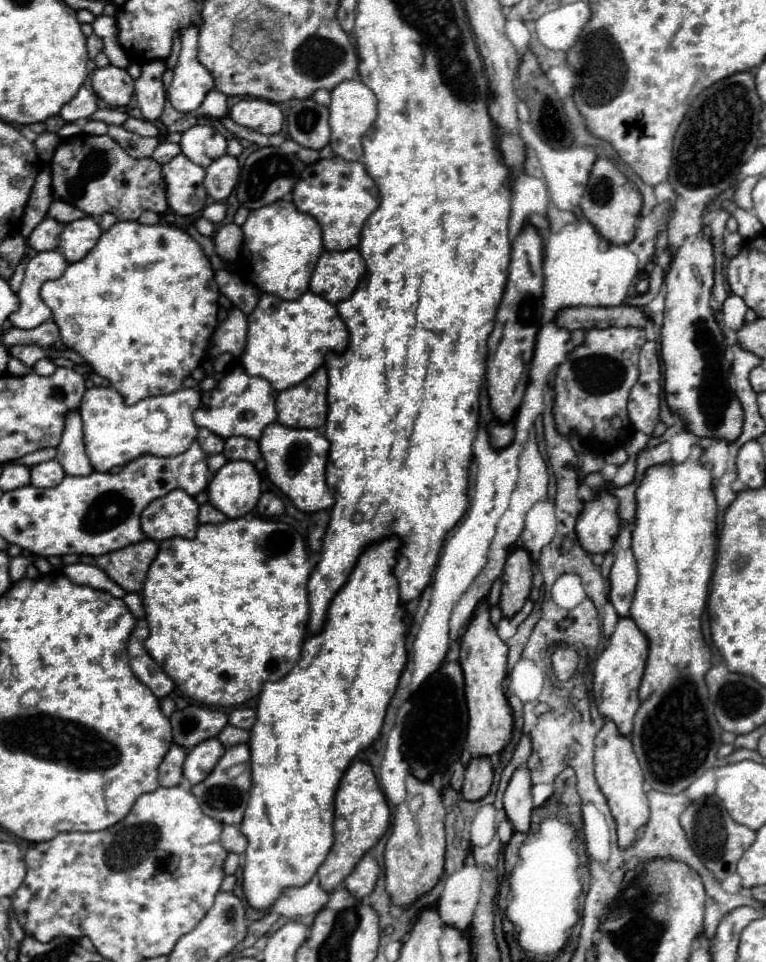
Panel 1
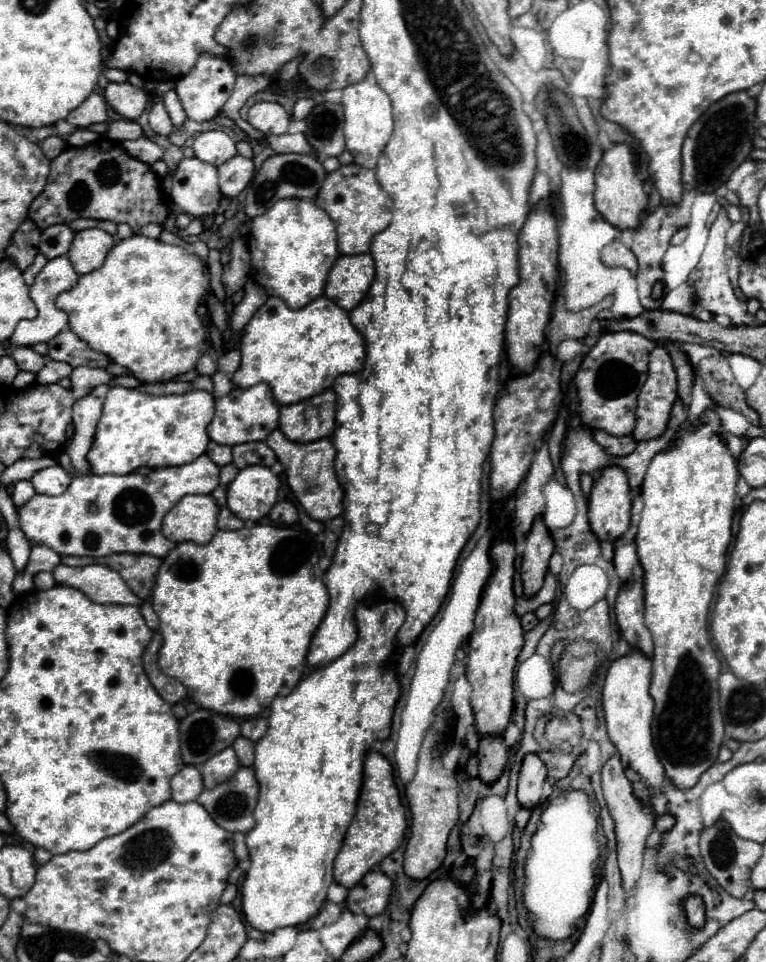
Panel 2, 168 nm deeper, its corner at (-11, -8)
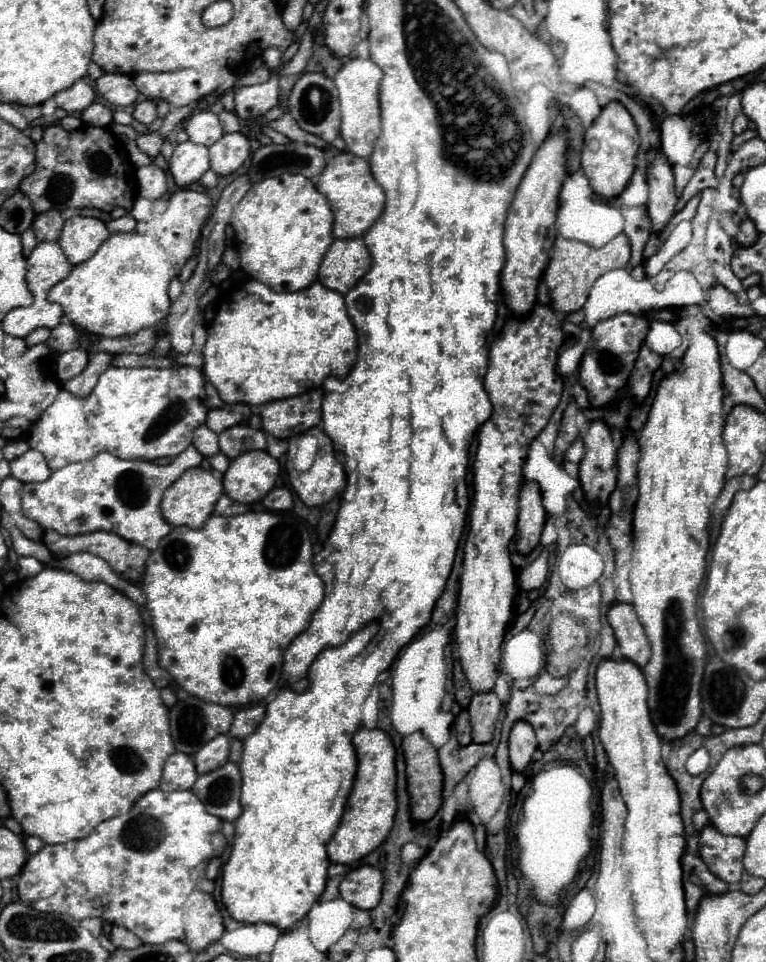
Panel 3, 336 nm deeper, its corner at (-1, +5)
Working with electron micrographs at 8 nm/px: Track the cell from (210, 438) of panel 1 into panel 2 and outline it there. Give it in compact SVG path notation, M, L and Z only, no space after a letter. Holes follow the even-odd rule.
M210 441L206 455L208 455L218 467L232 463L232 447L228 447L228 445L220 445L220 443Z

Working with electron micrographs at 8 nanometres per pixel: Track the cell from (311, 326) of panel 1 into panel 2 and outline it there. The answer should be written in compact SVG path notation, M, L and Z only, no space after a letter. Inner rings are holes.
M268 297L268 301L256 311L256 315L250 319L250 323L244 329L242 335L242 363L240 369L232 375L232 383L236 387L252 387L260 381L268 383L272 387L272 395L278 405L292 405L298 401L304 401L320 391L326 391L332 387L334 379L344 373L356 373L364 365L364 339L362 335L352 327L348 313L342 307L336 307L328 297L314 299L308 307L302 307L298 311L290 309L282 299Z

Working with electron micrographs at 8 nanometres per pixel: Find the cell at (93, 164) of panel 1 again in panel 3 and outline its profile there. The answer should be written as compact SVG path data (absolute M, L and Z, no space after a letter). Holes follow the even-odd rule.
M60 124L48 126L42 140L36 144L36 170L20 182L20 190L30 198L36 214L46 210L66 210L66 208L98 208L112 212L116 206L130 210L136 198L134 166L128 158L124 144L110 132L110 128L80 126L78 130L64 130Z

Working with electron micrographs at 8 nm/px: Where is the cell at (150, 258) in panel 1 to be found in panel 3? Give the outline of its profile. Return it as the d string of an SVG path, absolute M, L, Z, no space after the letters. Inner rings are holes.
M136 232L114 234L90 260L76 264L70 276L50 290L48 300L60 304L74 326L98 336L116 338L134 334L134 330L146 326L156 326L166 318L170 308L168 284L174 276L176 268L166 264L154 238Z

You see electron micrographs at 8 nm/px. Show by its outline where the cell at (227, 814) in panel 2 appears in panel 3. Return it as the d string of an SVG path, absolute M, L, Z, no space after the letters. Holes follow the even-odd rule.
M226 762L218 770L212 770L210 774L202 774L196 784L192 786L192 792L202 800L206 810L220 820L234 822L238 814L242 814L240 808L240 770L236 764Z

